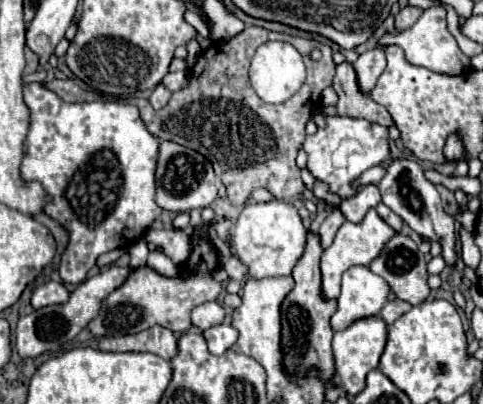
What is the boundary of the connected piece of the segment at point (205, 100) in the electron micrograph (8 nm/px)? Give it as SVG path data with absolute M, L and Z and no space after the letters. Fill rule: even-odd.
M245 27L229 41L213 43L209 49L201 51L189 73L189 83L175 91L163 109L155 111L147 99L133 99L133 103L139 107L147 131L157 139L175 141L195 151L207 151L215 175L225 185L227 199L233 205L243 207L257 187L269 189L277 199L291 201L301 195L303 189L295 157L305 141L305 125L313 115L313 105L319 105L321 101L321 91L331 85L333 75L335 63L327 45L287 33L273 33L263 27ZM267 41L291 43L301 53L307 67L307 79L297 95L279 105L261 101L247 75L255 49ZM311 49L321 49L323 57L311 61Z

